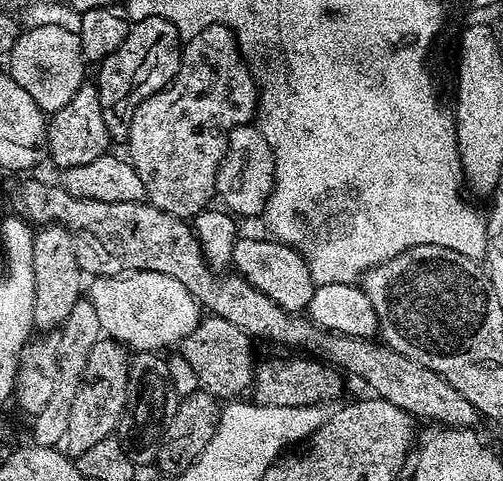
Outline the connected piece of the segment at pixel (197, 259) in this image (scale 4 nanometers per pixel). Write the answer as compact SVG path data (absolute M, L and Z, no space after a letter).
M29 180L22 186L17 196L17 208L16 211L30 225L61 224L79 236L81 232L85 248L83 244L83 250L78 251L77 261L82 273L90 277L124 276L126 272L137 271L157 271L170 275L187 288L202 309L239 326L239 330L249 337L262 336L277 344L295 348L303 346L322 352L321 356L326 361L366 380L377 391L374 393L380 399L399 406L415 418L423 416L442 420L445 428L473 428L476 420L479 420L477 408L471 406L471 402L467 402L467 398L463 398L455 386L435 374L435 370L399 354L388 344L326 331L304 315L289 313L249 284L243 276L216 276L201 251L194 225L188 219L167 214L148 202L136 204L84 200L71 195L64 186L52 188L41 180Z

